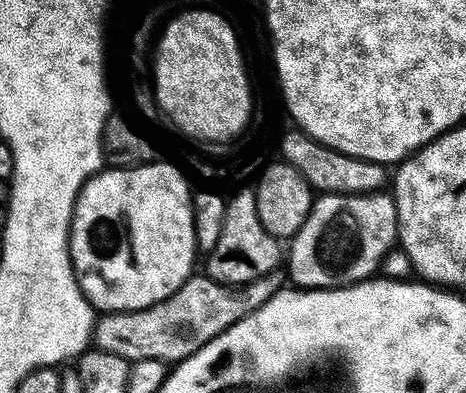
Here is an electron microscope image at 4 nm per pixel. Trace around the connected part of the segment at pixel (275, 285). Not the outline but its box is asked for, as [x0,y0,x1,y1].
[95,272,285,363]

